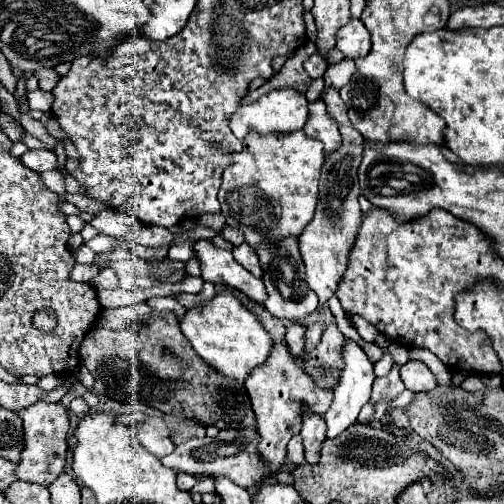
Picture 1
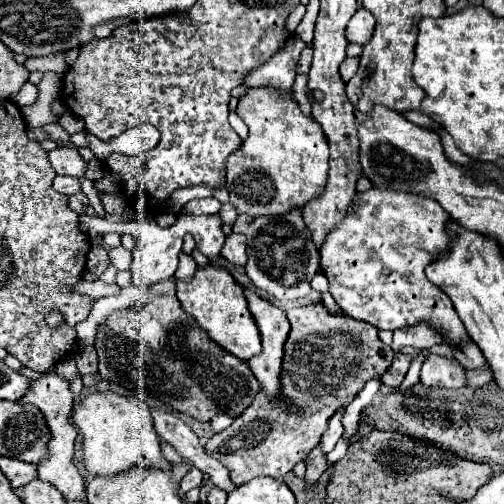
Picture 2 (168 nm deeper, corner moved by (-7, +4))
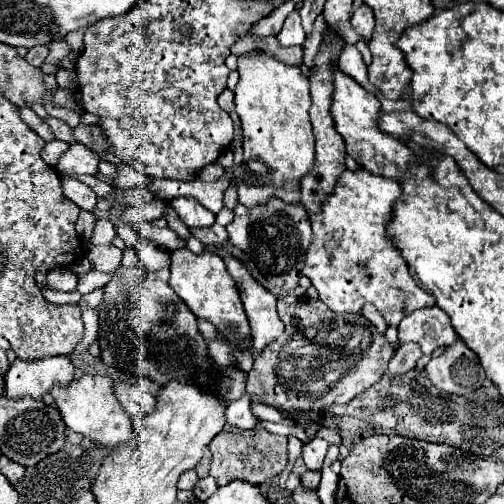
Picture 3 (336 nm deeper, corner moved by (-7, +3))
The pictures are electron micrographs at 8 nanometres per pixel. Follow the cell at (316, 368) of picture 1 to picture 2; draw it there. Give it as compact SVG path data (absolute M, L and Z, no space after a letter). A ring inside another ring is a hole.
M322 303L288 309L286 315L292 329L284 343L280 385L284 385L288 401L296 403L302 413L284 413L284 407L276 405L276 401L268 401L268 395L260 389L254 403L238 421L208 439L208 455L228 469L230 481L236 485L260 475L280 479L290 473L292 467L304 461L318 445L330 417L354 401L366 381L382 377L392 365L394 351L378 339L378 329L374 325L334 315Z

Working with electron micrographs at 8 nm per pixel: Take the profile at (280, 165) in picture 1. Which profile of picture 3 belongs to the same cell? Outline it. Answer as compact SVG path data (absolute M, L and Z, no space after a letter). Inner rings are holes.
M248 52L240 56L238 60L238 72L240 72L240 82L234 90L236 98L236 112L242 120L242 132L244 132L244 160L240 166L234 168L234 164L222 164L226 170L232 170L232 178L236 182L238 190L238 202L256 208L268 202L270 198L276 196L276 190L282 188L286 182L300 182L306 174L312 172L314 160L316 160L316 136L312 132L312 122L308 116L310 108L310 86L308 78L300 74L296 66L286 66L278 62L270 54L256 54Z

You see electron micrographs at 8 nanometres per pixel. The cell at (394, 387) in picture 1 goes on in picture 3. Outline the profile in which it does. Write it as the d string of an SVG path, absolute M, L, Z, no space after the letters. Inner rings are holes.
M400 344L400 348L396 350L394 358L390 360L390 374L392 376L402 376L408 370L412 370L416 366L416 360L420 358L420 348L412 346L412 344Z

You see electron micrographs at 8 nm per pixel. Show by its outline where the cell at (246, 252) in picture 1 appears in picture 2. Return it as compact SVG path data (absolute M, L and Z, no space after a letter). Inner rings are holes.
M236 233L228 235L224 241L224 249L220 249L220 255L234 265L246 265L246 237Z

